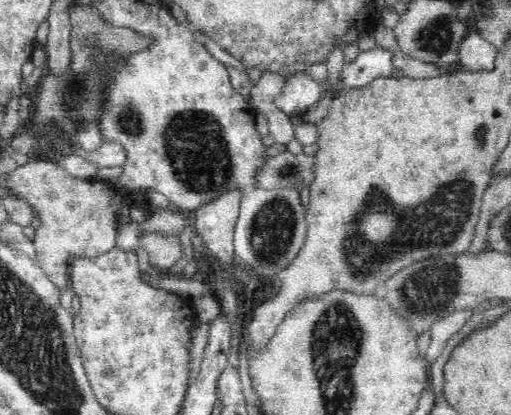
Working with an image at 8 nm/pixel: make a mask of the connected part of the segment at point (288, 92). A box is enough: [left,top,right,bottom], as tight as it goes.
[273,75,329,116]

